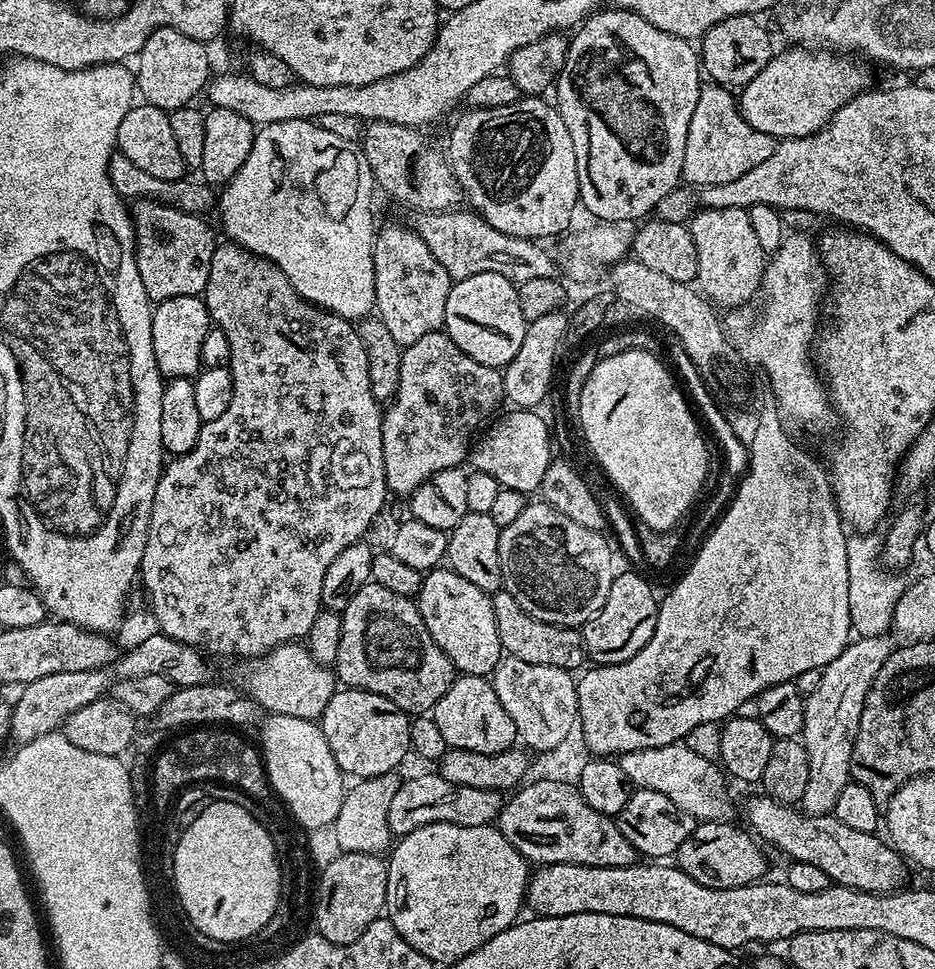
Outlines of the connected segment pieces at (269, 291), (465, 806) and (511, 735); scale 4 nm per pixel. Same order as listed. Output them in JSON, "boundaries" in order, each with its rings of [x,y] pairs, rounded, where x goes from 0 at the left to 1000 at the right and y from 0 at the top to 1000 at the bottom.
{"boundaries":[[[[232,251],[216,309],[222,317],[226,333],[240,342],[242,349],[246,349],[243,381],[248,385],[248,410],[233,431],[218,436],[212,456],[207,456],[207,464],[176,478],[165,510],[148,599],[151,604],[154,602],[158,610],[163,636],[174,655],[204,669],[212,669],[218,675],[228,673],[231,677],[273,679],[299,665],[311,665],[328,657],[332,646],[336,646],[336,638],[340,638],[344,631],[344,596],[349,596],[353,580],[357,580],[357,576],[361,576],[370,563],[386,560],[393,554],[389,552],[394,544],[411,524],[411,515],[416,515],[410,477],[409,421],[397,406],[396,378],[393,377],[391,358],[384,348],[382,335],[322,308],[306,283],[302,283],[298,275],[291,269],[274,264],[256,252]]],[[[470,799],[441,801],[429,808],[428,814],[417,827],[416,857],[427,865],[461,850],[489,850],[490,852],[529,851],[539,835],[541,821],[528,815],[507,815],[507,811],[490,811],[477,807]]],[[[489,697],[481,712],[468,720],[460,738],[464,745],[468,745],[468,753],[473,753],[473,762],[477,762],[480,772],[497,772],[511,778],[533,778],[549,771],[554,764],[545,737],[541,737],[537,724],[533,724],[533,716],[528,716],[525,705],[517,698]]]]}

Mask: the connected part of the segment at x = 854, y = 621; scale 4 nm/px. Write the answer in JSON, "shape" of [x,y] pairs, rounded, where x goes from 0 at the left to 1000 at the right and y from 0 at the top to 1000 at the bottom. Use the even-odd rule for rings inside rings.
{"shape":[[[911,551],[907,553],[905,563],[909,638],[912,653],[919,657],[942,656],[953,649],[958,621],[971,604],[970,596],[963,594],[965,592],[945,590],[947,583],[942,574],[943,557],[939,554],[937,551]]]}

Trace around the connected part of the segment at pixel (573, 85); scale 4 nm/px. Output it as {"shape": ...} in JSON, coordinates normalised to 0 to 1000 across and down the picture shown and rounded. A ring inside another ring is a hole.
{"shape":[[[658,6],[651,8],[651,12],[645,12],[645,10],[634,12],[611,34],[613,37],[610,37],[607,41],[607,59],[603,62],[603,70],[596,78],[593,88],[596,103],[594,106],[597,108],[601,126],[605,126],[610,134],[610,142],[614,147],[614,159],[618,167],[618,184],[620,185],[619,209],[622,215],[642,229],[673,229],[672,227],[684,229],[694,221],[701,220],[704,208],[708,208],[708,204],[712,204],[712,200],[717,200],[717,196],[721,196],[728,189],[732,181],[729,167],[734,159],[734,138],[738,134],[738,122],[742,122],[742,109],[747,109],[751,90],[751,67],[745,51],[728,37],[706,31],[704,27],[691,23],[691,19],[677,12],[668,12],[666,8]]]}

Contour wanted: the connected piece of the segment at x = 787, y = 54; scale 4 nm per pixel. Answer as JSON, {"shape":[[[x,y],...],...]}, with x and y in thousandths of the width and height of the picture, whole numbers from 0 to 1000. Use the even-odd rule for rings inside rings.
{"shape":[[[843,47],[840,54],[831,53],[819,68],[815,68],[815,76],[809,77],[798,90],[790,92],[789,106],[791,117],[806,130],[806,134],[815,134],[815,138],[829,140],[831,146],[848,144],[871,138],[882,132],[901,114],[903,107],[914,102],[929,90],[928,78],[924,74],[916,74],[910,61],[890,52],[874,52],[868,47]]]}

